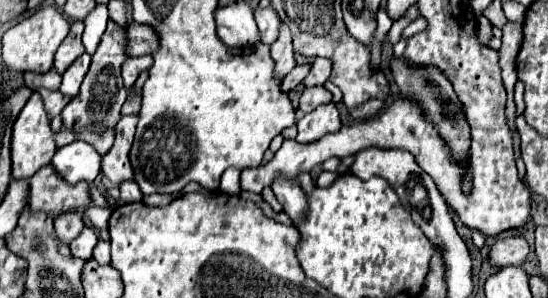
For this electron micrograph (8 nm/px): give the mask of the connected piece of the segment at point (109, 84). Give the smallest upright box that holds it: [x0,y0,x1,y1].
[61,25,127,129]

